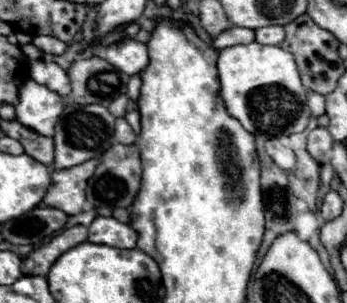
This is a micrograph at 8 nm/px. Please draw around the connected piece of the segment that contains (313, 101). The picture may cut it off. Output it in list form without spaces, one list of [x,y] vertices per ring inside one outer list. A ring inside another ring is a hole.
[[[311,91],[309,97],[307,97],[307,107],[311,109],[313,117],[321,117],[325,113],[325,97]]]

